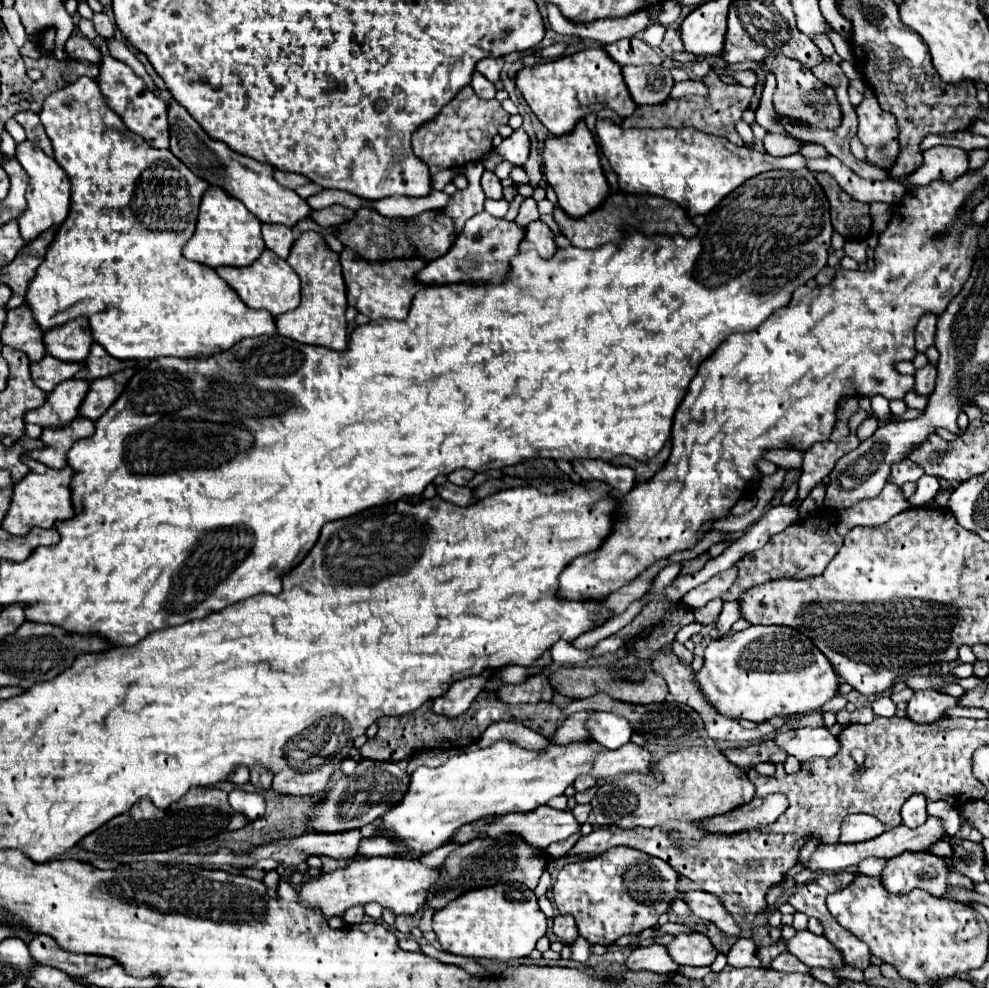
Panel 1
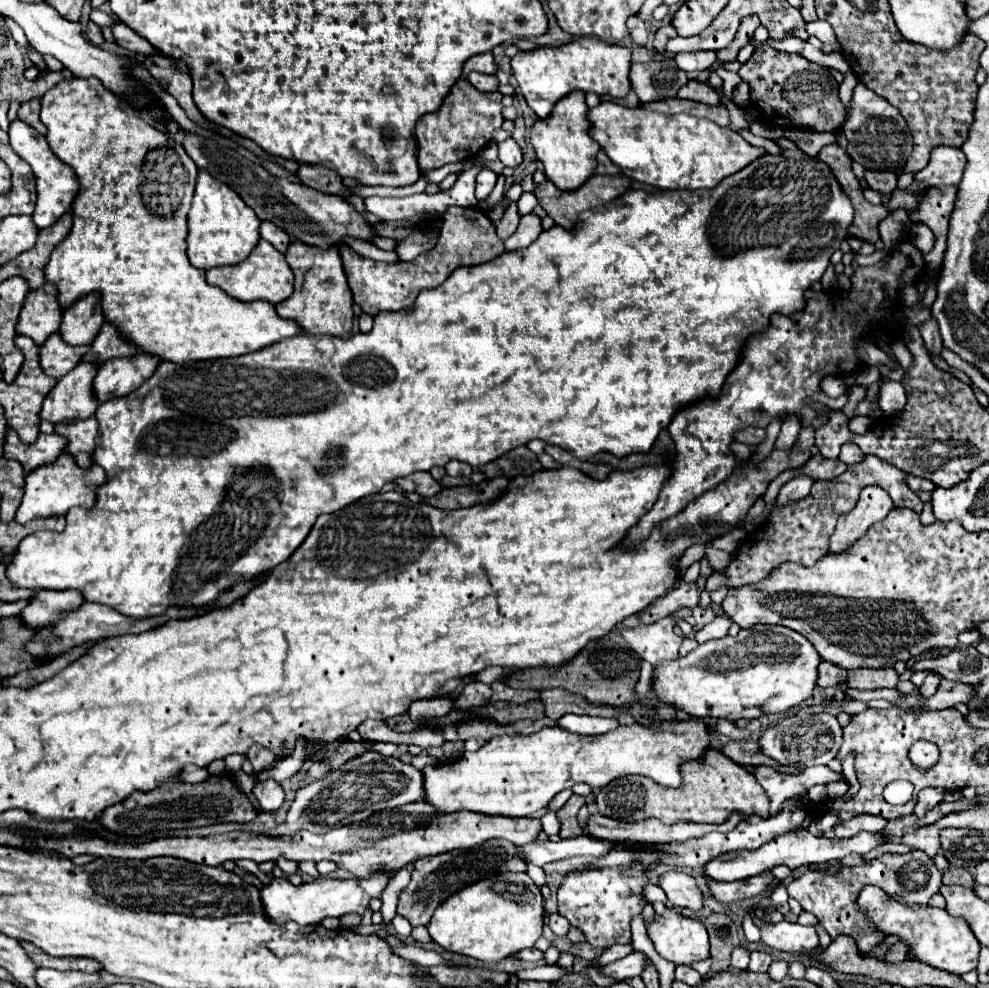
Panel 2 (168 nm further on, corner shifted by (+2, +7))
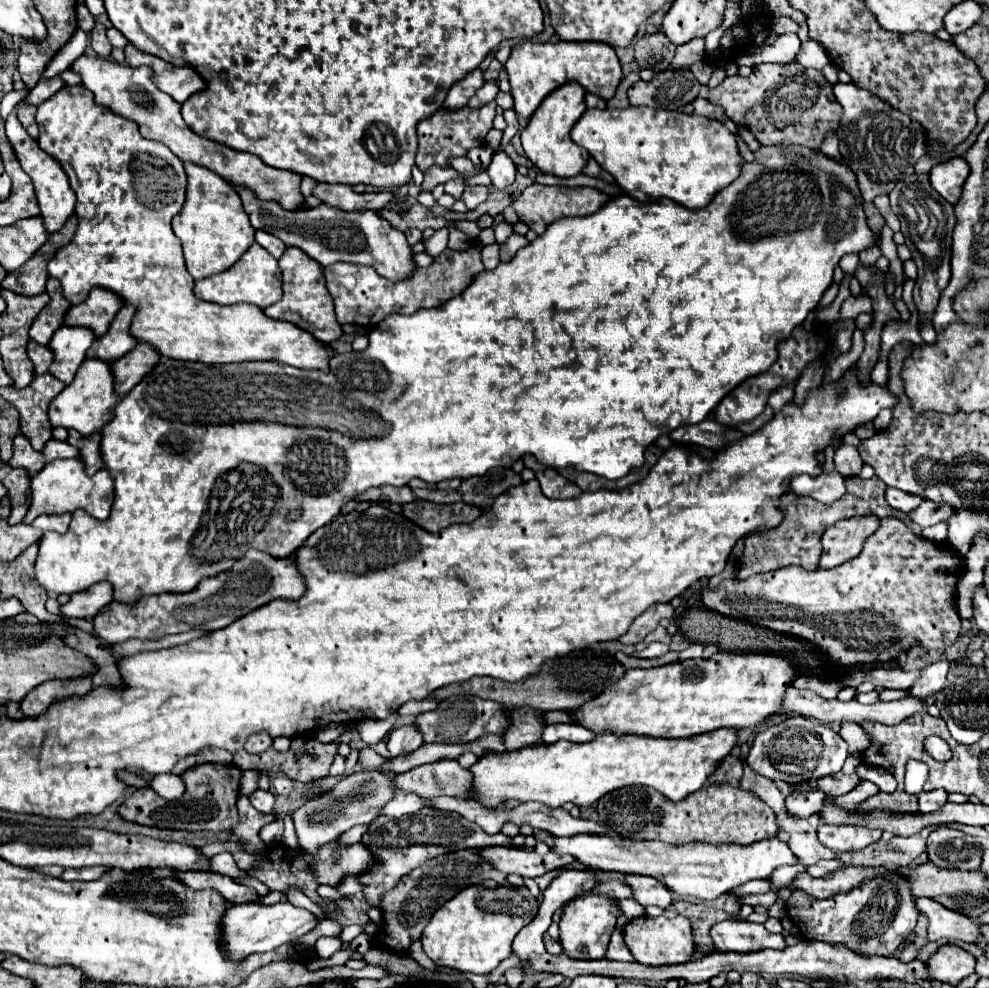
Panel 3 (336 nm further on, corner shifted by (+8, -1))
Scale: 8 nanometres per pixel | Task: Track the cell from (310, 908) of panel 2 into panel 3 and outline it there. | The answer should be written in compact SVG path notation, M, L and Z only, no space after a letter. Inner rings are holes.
M257 902L237 904L227 910L227 914L223 914L223 954L227 954L227 958L231 958L233 962L241 962L253 952L267 952L275 950L281 944L289 944L295 938L313 930L315 926L317 918L311 912L297 908L289 902L273 906L263 906Z

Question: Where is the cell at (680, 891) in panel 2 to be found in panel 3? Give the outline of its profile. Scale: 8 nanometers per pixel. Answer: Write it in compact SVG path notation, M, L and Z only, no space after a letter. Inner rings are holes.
M627 874L625 876L625 884L633 890L635 900L641 906L661 906L661 908L671 908L671 892L659 884L655 878L651 876L641 876L641 874Z

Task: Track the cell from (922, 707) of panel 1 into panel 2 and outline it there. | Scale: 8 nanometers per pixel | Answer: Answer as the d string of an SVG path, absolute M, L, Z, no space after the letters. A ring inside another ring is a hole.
M933 674L933 676L927 676L927 678L925 678L925 682L923 682L923 686L919 688L919 692L921 692L923 698L931 698L931 696L935 694L937 686L939 686L939 676Z

